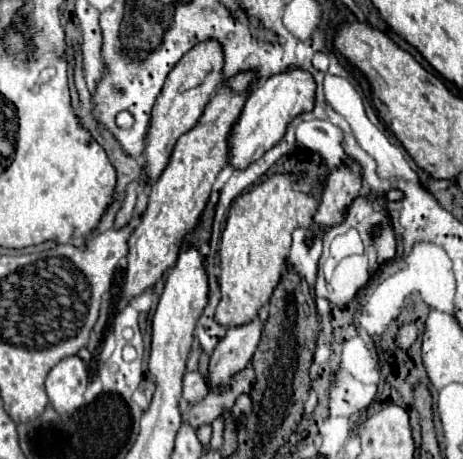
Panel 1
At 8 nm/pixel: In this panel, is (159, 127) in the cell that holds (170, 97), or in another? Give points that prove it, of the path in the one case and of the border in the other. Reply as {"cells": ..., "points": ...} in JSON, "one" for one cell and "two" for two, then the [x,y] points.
{"cells":"one","points":[[158,112]]}

